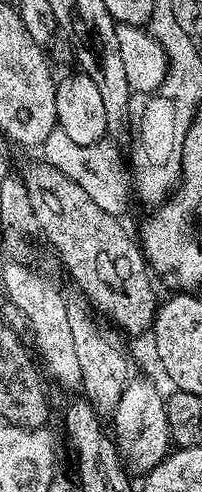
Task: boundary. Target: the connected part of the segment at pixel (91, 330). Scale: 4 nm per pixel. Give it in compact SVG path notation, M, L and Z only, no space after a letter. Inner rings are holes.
M78 299L68 300L67 312L69 327L72 328L73 343L76 348L77 363L81 366L82 383L80 385L82 394L87 403L95 410L97 415L101 417L112 416L120 402L121 395L124 393L124 387L129 380L129 372L127 373L127 359L123 351L120 339L111 331L101 327L94 319L94 314L90 309L86 300Z

